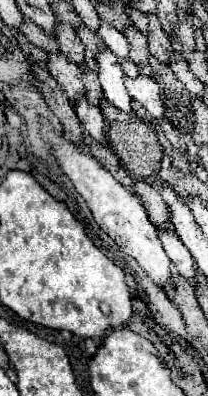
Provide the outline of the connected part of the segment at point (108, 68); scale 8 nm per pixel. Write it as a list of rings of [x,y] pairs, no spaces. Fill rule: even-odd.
[[[108,48],[96,54],[96,74],[98,74],[98,80],[102,84],[106,98],[116,108],[130,114],[132,112],[132,108],[130,108],[132,98],[130,98],[130,94],[126,92],[126,86],[124,86],[124,72],[122,72],[120,64],[116,62],[114,54]]]

